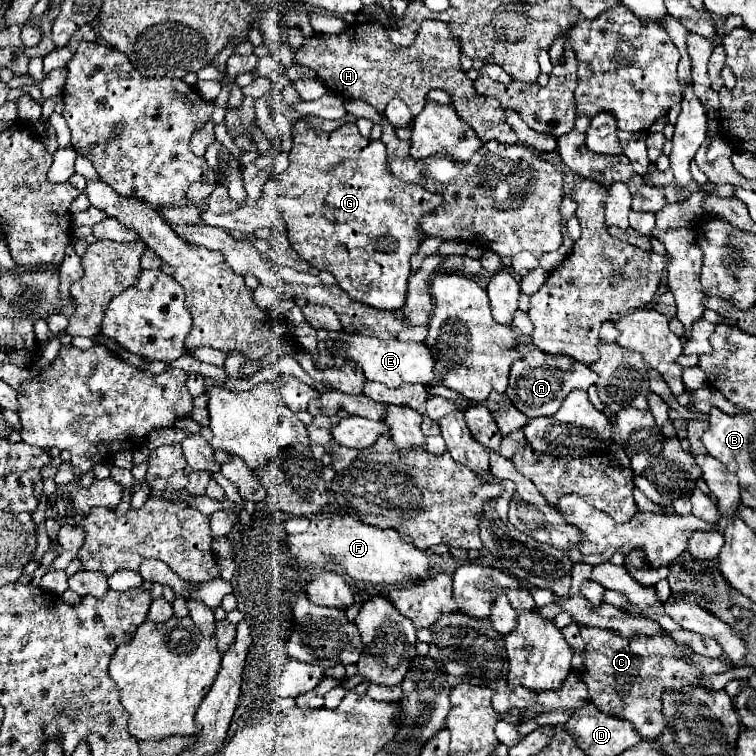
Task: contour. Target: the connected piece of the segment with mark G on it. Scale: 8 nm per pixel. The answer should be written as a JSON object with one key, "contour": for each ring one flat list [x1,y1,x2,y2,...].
{"contour":[[303,121,295,125,289,169,283,175,289,177,291,195,299,197,299,205,291,205,291,209,295,209,283,213,293,249,319,271,331,273,337,279,337,285,355,301,389,311,403,307,411,273,409,259,423,241,423,231,419,229,421,217,437,211,443,205,443,197,397,179,387,165,383,143,363,139,355,123,345,123,331,133,317,131]]}

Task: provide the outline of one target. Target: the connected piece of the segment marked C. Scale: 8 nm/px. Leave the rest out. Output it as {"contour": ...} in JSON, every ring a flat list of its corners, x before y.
{"contour":[[581,627,581,637,585,641,581,679,589,687,591,703,607,715,619,715,621,719,631,721,643,739,655,739,665,729,661,697,667,689,701,685,697,679,703,673,679,661,679,645,669,635,623,639,599,627]]}

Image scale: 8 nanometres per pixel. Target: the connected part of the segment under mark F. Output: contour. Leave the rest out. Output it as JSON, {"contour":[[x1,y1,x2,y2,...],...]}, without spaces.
{"contour":[[311,515,309,529,301,535,289,535,285,541,299,561,305,561,307,565,323,565,325,561,333,561,341,569,345,569,345,573,351,575,355,581,407,585,421,583,431,573,427,551,415,547,409,539,403,539,395,529,371,527,363,521,353,519,351,515]]}

